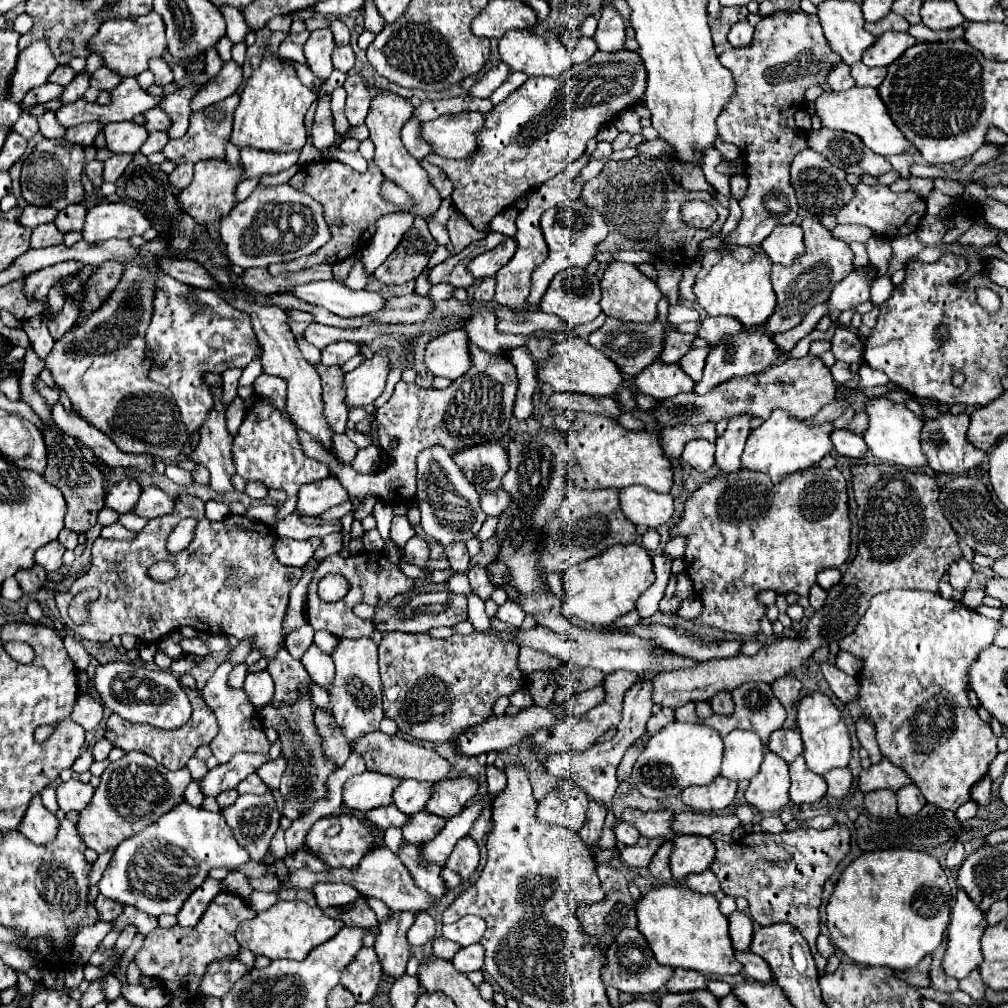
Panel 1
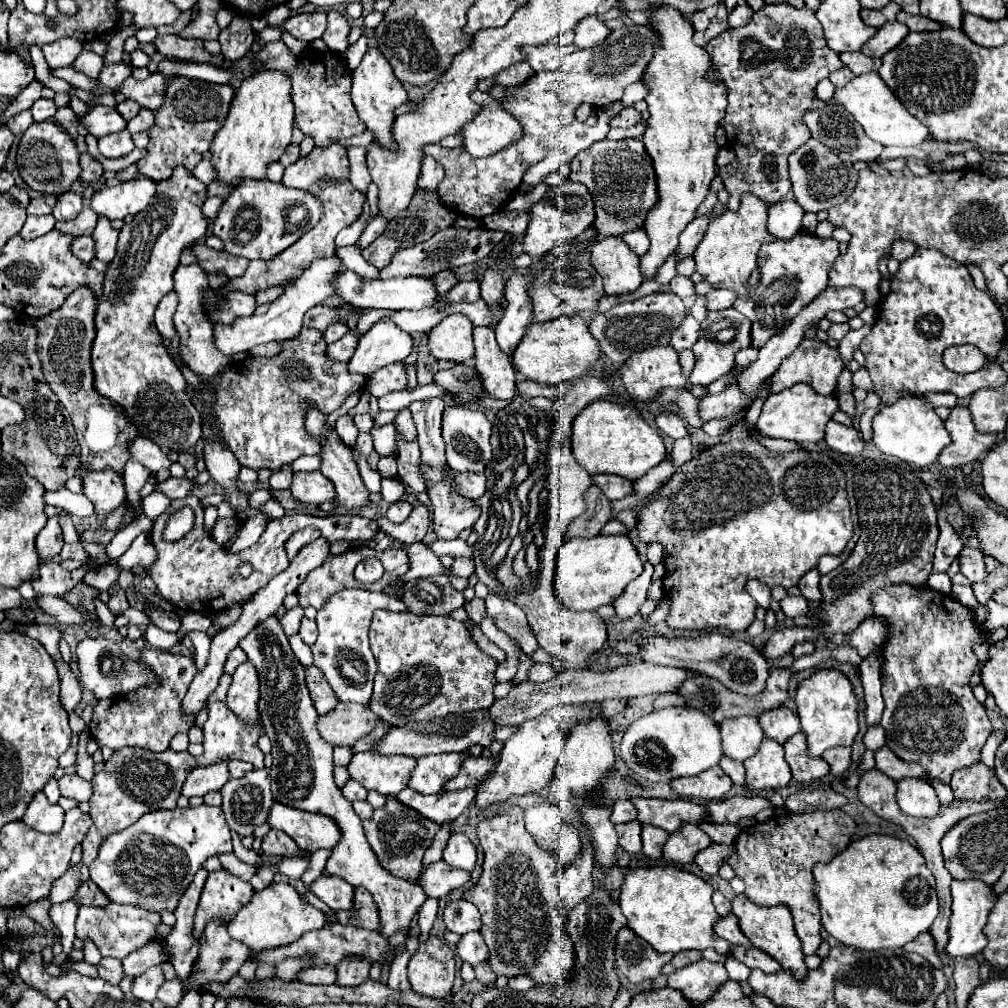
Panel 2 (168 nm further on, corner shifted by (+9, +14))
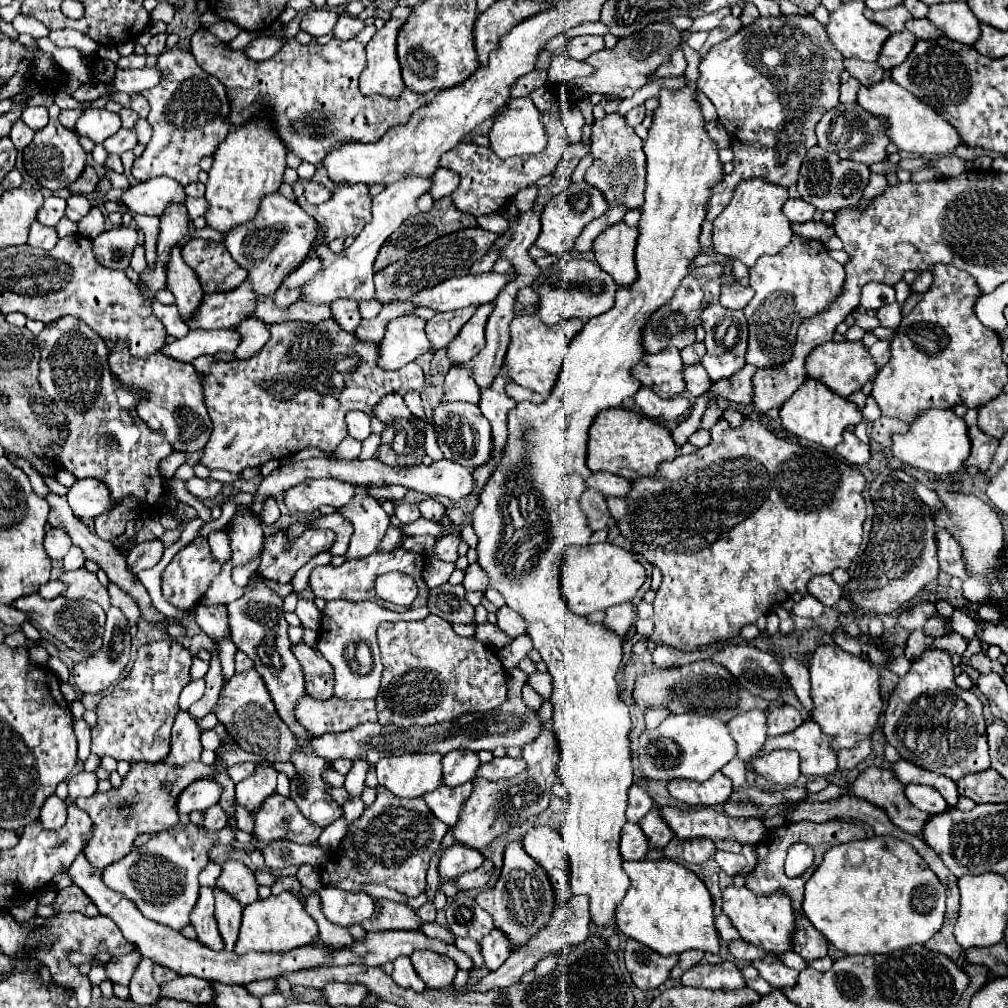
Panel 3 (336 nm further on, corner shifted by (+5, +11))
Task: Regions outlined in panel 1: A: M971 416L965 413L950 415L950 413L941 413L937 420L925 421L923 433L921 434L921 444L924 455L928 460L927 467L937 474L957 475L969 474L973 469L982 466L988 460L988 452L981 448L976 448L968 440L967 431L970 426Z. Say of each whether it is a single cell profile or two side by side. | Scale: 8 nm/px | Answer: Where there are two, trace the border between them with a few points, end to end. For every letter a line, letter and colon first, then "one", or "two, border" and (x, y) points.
A: one

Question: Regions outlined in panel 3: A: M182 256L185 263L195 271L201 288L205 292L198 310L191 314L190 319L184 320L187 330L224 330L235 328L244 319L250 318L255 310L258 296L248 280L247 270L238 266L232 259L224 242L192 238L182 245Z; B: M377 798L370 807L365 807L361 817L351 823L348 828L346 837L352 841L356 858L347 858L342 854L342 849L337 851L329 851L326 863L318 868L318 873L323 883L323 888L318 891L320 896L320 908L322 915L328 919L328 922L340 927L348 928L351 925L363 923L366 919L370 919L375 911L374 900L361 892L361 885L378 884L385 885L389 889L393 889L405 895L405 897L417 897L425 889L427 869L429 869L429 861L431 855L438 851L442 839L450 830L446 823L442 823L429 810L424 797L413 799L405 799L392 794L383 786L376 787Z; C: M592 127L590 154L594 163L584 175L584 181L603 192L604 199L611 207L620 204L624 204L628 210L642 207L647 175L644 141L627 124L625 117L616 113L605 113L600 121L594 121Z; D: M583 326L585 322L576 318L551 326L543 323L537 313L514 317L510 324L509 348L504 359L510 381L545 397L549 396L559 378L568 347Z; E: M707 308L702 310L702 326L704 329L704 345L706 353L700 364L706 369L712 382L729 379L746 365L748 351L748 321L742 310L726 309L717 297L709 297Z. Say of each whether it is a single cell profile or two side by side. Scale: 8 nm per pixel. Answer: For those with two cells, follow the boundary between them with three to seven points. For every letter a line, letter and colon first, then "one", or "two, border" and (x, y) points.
A: two, border (247, 280), (245, 279), (227, 292), (205, 294)
B: two, border (323, 886), (336, 886), (348, 892), (360, 892)
C: one
D: one
E: one

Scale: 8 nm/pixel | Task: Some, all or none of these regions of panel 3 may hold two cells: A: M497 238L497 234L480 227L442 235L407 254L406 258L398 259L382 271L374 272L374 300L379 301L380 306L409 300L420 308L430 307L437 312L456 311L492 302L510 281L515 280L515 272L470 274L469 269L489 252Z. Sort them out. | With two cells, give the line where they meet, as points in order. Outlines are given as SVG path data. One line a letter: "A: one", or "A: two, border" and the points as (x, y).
A: two, border (468, 273), (447, 278), (435, 286), (416, 292), (408, 299)

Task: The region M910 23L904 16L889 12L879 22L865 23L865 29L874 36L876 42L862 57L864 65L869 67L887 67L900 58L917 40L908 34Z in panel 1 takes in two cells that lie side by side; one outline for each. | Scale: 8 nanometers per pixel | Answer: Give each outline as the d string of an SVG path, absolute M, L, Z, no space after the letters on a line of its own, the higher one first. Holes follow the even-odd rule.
M889 12L887 16L882 18L882 20L879 20L879 22L865 23L865 29L870 34L877 37L892 30L898 32L908 32L909 27L910 23L906 21L906 18L894 12Z
M889 31L877 37L876 42L864 52L862 62L869 67L887 67L891 65L892 62L895 62L897 58L900 58L908 48L911 48L911 46L914 46L916 43L917 40L915 40L912 35L908 34L908 32Z

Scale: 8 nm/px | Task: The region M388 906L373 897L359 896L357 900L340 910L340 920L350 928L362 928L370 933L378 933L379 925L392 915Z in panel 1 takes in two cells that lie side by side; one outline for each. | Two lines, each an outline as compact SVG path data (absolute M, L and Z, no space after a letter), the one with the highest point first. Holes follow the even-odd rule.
M361 895L357 900L340 910L340 920L350 928L362 928L370 933L378 933L379 923L376 913L368 906L365 896Z
M365 897L365 899L368 906L372 907L372 910L376 913L379 924L392 915L393 911L389 911L388 906L386 906L381 900L377 900L377 898L373 897Z

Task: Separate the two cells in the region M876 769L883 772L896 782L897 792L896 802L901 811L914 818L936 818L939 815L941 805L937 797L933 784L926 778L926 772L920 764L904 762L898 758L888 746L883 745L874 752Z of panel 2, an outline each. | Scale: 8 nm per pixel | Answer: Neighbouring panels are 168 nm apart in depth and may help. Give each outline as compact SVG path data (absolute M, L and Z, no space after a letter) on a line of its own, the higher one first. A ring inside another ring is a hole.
M886 745L878 748L874 755L876 769L889 776L894 782L907 777L926 778L926 772L920 764L904 762Z
M907 777L896 782L896 802L901 811L914 818L936 818L941 805L927 778Z

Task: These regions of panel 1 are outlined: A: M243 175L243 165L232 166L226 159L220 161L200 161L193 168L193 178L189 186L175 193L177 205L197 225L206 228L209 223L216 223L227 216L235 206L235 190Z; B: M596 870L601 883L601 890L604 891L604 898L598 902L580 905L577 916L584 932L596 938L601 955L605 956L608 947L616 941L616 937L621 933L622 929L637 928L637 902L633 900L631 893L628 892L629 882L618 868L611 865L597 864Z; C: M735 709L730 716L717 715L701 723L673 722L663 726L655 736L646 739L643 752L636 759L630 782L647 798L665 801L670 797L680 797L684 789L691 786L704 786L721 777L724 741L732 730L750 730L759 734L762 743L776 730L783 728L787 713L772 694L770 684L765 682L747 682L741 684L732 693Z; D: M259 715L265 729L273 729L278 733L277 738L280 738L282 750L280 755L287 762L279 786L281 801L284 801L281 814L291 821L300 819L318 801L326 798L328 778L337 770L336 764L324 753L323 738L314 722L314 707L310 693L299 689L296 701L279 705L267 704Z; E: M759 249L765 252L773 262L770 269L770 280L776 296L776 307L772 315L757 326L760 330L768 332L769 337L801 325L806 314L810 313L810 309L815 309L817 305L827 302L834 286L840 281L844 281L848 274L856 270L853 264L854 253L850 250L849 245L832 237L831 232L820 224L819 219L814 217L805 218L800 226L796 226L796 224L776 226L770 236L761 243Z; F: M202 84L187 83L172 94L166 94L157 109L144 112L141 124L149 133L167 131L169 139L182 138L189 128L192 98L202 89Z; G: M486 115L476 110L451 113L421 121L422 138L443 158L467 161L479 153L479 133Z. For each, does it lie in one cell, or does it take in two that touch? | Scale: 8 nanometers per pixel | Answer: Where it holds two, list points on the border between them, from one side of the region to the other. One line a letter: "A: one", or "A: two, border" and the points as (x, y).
A: one
B: one
C: two, border (703, 722), (715, 729), (722, 739)
D: one
E: two, border (801, 226), (804, 251), (784, 267), (778, 263), (773, 264)
F: two, border (157, 108), (161, 109), (169, 117), (171, 123), (167, 130)
G: one

